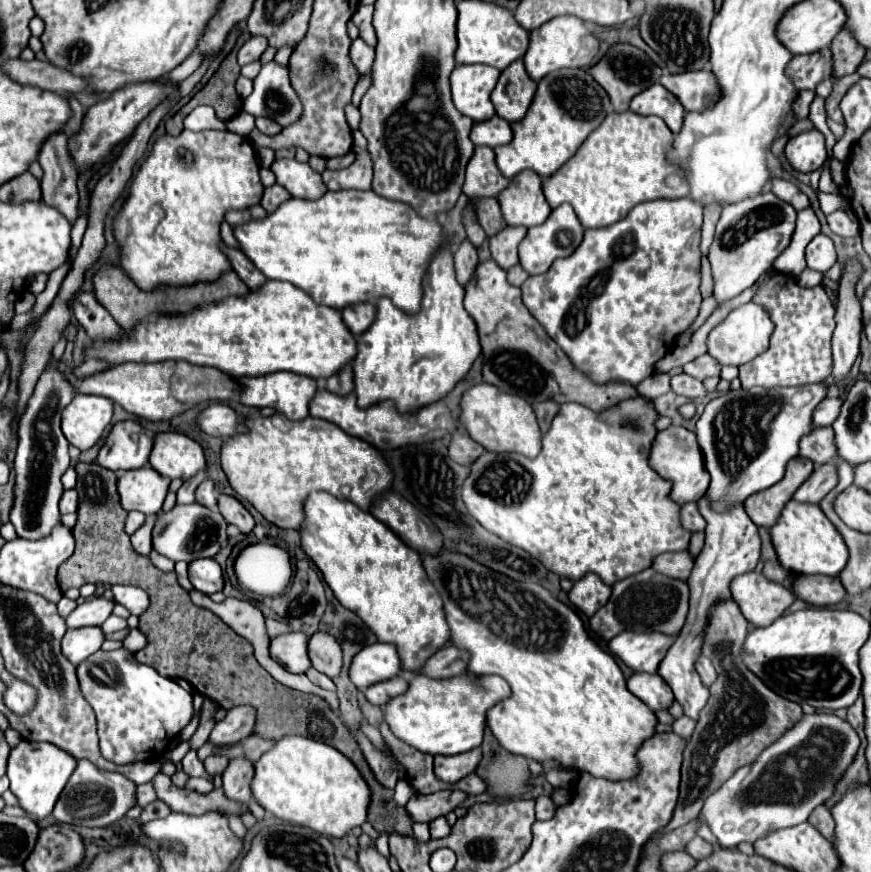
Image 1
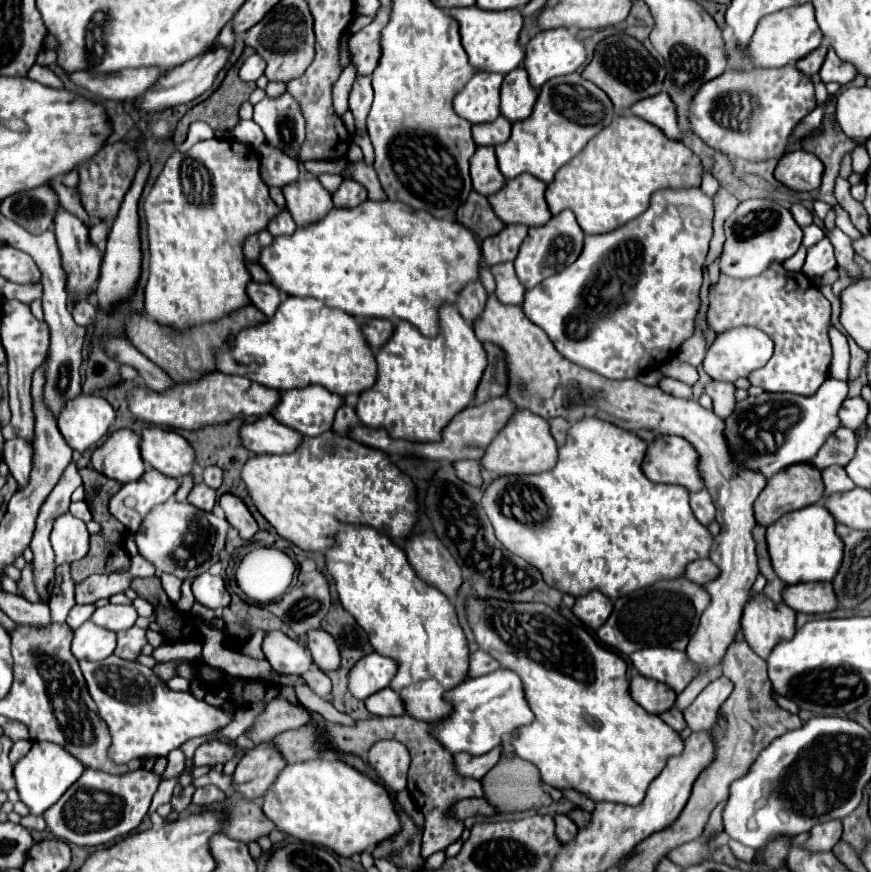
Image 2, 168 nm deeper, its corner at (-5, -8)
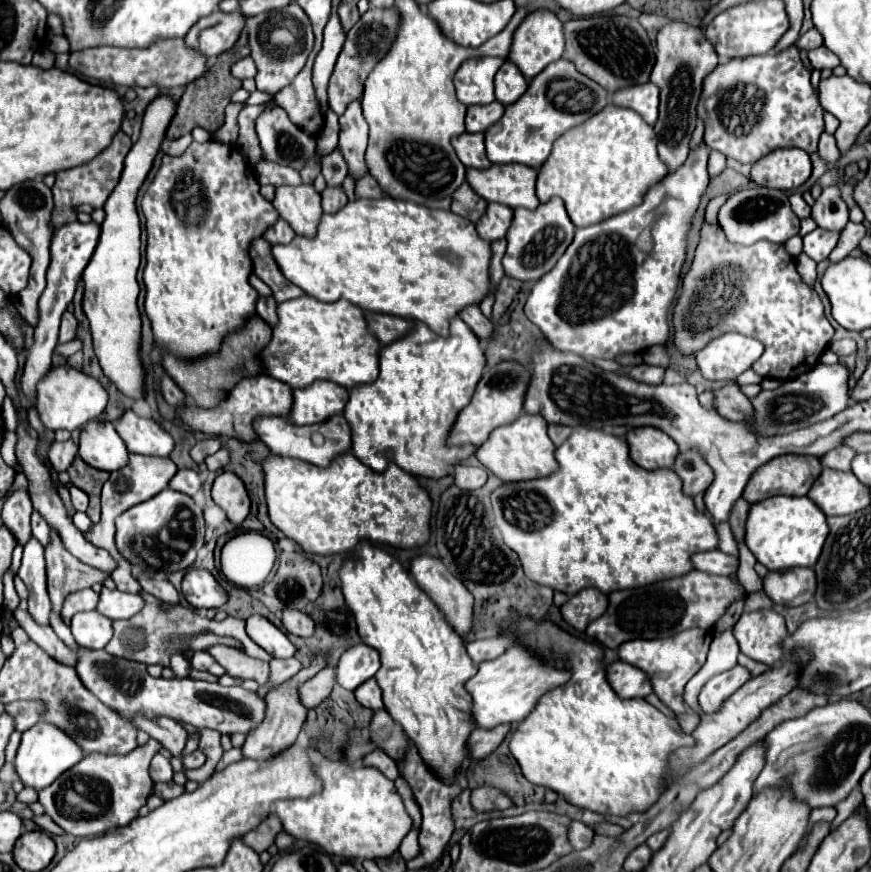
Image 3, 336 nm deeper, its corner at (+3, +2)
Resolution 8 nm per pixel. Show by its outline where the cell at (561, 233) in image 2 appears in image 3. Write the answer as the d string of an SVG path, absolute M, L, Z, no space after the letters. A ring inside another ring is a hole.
M550 198L546 204L540 204L536 210L524 210L516 208L512 224L508 228L506 240L508 240L508 250L502 258L504 272L512 278L518 280L538 280L546 272L554 268L558 258L564 254L564 250L570 246L574 238L576 226L566 214L564 202L560 198Z

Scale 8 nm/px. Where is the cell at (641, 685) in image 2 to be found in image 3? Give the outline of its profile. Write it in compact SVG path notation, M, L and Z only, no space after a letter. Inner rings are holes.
M622 660L606 666L606 678L620 698L646 698L652 692L648 676L640 668Z

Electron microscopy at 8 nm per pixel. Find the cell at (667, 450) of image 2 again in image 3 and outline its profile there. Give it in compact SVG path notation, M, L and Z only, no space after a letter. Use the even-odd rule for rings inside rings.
M642 426L626 432L630 458L644 470L672 468L678 454L678 444L658 428Z

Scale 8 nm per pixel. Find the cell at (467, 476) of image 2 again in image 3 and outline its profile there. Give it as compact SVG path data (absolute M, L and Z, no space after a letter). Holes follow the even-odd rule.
M458 464L454 468L454 484L460 490L476 490L482 488L484 482L486 482L486 472L482 468L464 466L464 464Z

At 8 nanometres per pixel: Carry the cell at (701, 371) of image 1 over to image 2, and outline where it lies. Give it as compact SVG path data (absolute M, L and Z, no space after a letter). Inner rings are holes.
M710 380L704 388L704 392L712 398L714 402L714 414L720 418L730 416L736 400L734 400L734 384L732 382L720 382L720 380Z

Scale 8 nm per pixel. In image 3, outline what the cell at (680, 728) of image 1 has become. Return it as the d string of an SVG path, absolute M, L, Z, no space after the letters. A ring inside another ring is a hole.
M734 666L718 676L714 676L700 692L698 696L698 702L700 702L700 708L706 712L706 714L714 714L722 702L732 696L742 684L746 684L750 680L750 672L744 668L744 666Z

